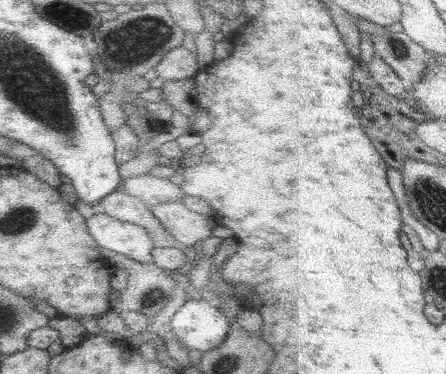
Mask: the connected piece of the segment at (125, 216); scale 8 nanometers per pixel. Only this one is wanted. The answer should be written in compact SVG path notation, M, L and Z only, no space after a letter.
M114 190L112 193L108 193L98 201L97 210L110 215L112 219L144 227L150 233L154 247L172 247L179 243L176 239L172 239L172 235L168 235L164 231L164 227L144 207L140 198L128 195L126 192L121 193Z

